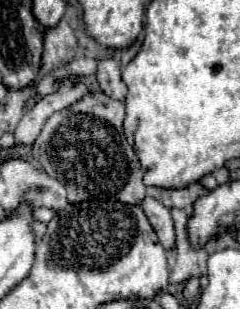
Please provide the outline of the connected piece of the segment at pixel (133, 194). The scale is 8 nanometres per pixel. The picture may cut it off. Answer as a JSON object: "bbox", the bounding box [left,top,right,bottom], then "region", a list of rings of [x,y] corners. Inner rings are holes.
{"bbox":[33,91,209,209],"region":[[[97,91],[87,93],[81,101],[63,111],[53,113],[45,121],[37,137],[37,147],[33,143],[33,153],[37,155],[45,173],[65,185],[69,203],[81,203],[89,199],[111,199],[129,205],[139,205],[143,197],[153,197],[167,209],[191,209],[197,197],[209,193],[209,189],[199,183],[193,183],[185,189],[159,189],[143,185],[145,171],[139,165],[133,147],[123,135],[123,119],[123,101],[115,101],[111,97],[105,97],[105,93]]]}

